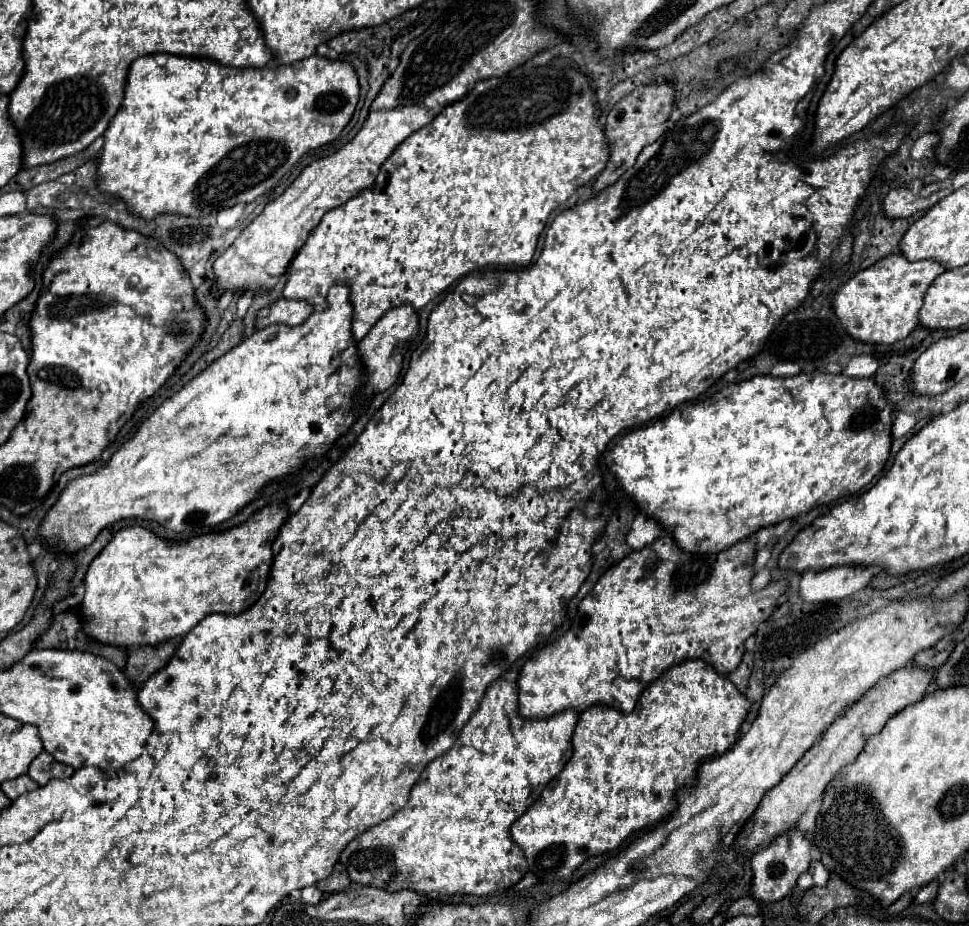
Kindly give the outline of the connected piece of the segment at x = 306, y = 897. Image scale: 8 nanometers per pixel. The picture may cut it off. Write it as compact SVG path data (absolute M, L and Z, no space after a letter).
M307 886L307 888L301 890L301 894L303 894L301 898L303 898L305 904L319 904L321 896L323 896L323 892L317 886Z

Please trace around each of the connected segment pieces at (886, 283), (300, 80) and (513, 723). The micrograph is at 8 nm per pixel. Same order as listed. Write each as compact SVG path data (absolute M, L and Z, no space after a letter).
M901 252L889 254L843 284L833 298L833 310L849 336L863 342L893 344L907 338L919 326L923 296L933 278L943 272L943 266L939 266L939 262L931 262L931 258L923 262L909 262Z
M149 54L141 56L131 64L125 88L125 100L111 120L105 136L105 146L99 156L99 188L103 192L115 194L123 198L129 210L145 220L153 220L157 214L171 212L183 216L203 216L211 214L219 208L229 208L241 202L253 202L257 196L271 190L279 178L309 150L319 148L327 142L333 142L345 124L351 120L357 102L359 102L359 82L357 72L349 62L343 60L329 60L325 56L313 54L293 64L269 64L271 68L229 68L209 58L189 58L189 56L175 56L175 54Z
M499 678L495 680L485 696L481 698L479 702L479 708L477 712L471 716L471 720L467 722L467 726L463 728L463 732L459 734L457 742L453 744L451 750L447 750L447 754L435 758L431 764L427 764L427 768L423 770L419 782L413 786L413 792L411 792L411 798L409 802L399 810L395 812L391 818L383 820L381 824L369 828L367 832L363 832L361 836L357 836L341 854L341 862L347 866L347 872L351 876L351 880L359 886L375 886L375 888L381 888L381 890L387 890L387 892L399 892L399 890L415 890L415 892L423 892L423 894L445 894L445 896L451 896L451 894L475 894L475 896L487 896L487 894L493 894L497 890L505 890L505 888L511 888L513 884L517 884L529 870L527 866L527 860L525 860L525 854L523 850L511 840L511 824L539 798L539 794L543 792L543 788L549 784L549 780L553 780L561 770L563 766L569 762L571 754L573 754L573 746L571 746L571 734L575 730L575 722L579 720L579 712L575 710L563 710L563 712L557 712L549 718L541 718L541 720L529 720L529 718L523 718L517 714L517 698L519 698L519 686L517 682L509 682L505 678Z

